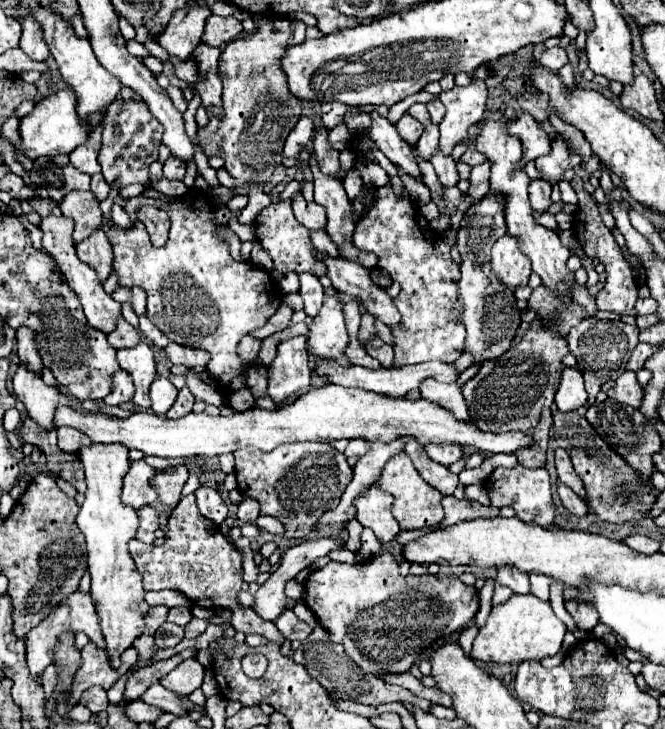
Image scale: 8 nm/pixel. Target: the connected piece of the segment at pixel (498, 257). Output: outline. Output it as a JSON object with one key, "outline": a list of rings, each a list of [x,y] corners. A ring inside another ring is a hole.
{"outline":[[[503,236],[491,248],[491,270],[499,278],[499,282],[513,290],[517,286],[527,286],[531,268],[529,258],[517,248],[517,240],[513,236]]]}

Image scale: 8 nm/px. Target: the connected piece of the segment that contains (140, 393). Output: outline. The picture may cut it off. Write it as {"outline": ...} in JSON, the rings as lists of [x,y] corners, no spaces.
{"outline":[[[141,342],[137,348],[119,350],[117,360],[119,360],[119,366],[133,376],[133,382],[137,388],[133,402],[141,408],[151,408],[149,386],[157,378],[157,368],[155,368],[151,348],[145,342]]]}

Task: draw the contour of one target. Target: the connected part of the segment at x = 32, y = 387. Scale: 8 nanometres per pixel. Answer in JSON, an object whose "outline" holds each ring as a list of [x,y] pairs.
{"outline":[[[19,366],[13,376],[15,396],[25,404],[27,414],[45,430],[53,426],[53,412],[59,404],[69,402],[55,386],[49,386],[41,380],[39,374]]]}

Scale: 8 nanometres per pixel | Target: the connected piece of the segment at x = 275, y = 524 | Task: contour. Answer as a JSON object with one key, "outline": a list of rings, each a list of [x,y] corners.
{"outline":[[[260,515],[255,521],[255,523],[260,529],[264,529],[270,533],[271,531],[276,531],[279,536],[283,536],[285,532],[283,524],[281,524],[281,522],[271,516]]]}

